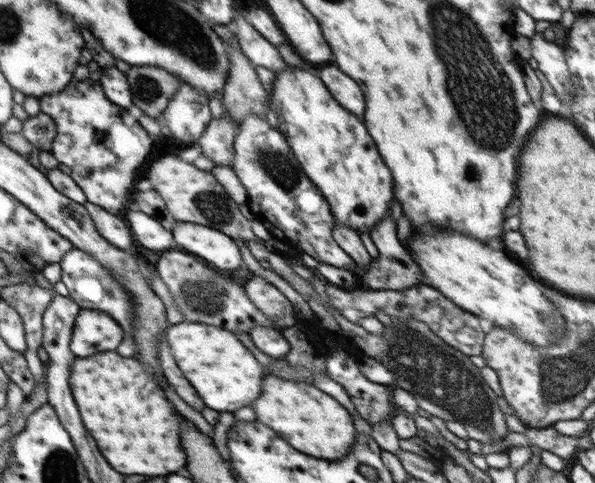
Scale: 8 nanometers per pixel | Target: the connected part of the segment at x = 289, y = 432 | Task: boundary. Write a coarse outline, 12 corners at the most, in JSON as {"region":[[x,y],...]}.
{"region":[[266,376],[256,420],[322,460],[358,438],[348,410],[313,384]]}

